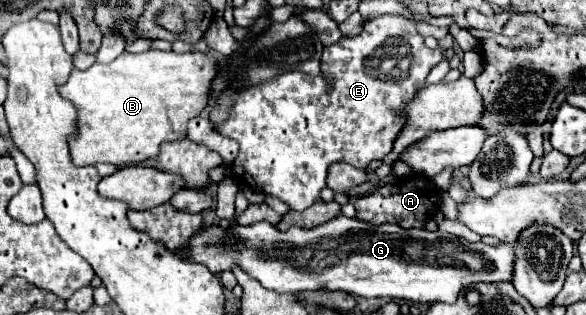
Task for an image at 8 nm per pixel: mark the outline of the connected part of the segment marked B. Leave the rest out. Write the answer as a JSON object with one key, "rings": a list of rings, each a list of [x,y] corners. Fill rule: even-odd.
{"rings":[[[145,51],[145,53],[121,53],[115,61],[103,65],[93,63],[89,69],[73,69],[67,83],[59,87],[63,99],[71,101],[77,109],[77,133],[69,137],[71,159],[75,165],[113,163],[117,167],[137,165],[153,159],[159,153],[163,141],[175,141],[185,137],[187,121],[201,115],[207,107],[207,89],[217,73],[217,57],[205,53],[175,53],[175,51]]]}

